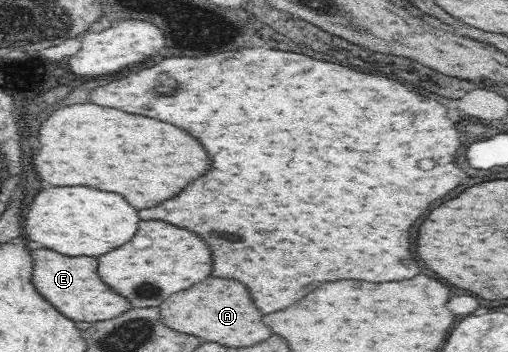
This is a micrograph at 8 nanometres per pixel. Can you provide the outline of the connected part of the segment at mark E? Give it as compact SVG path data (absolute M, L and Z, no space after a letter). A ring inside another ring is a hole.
M30 249L30 257L34 261L32 279L29 279L33 291L64 317L72 321L104 321L130 309L126 301L102 289L102 281L94 277L94 257L62 257L48 249Z

